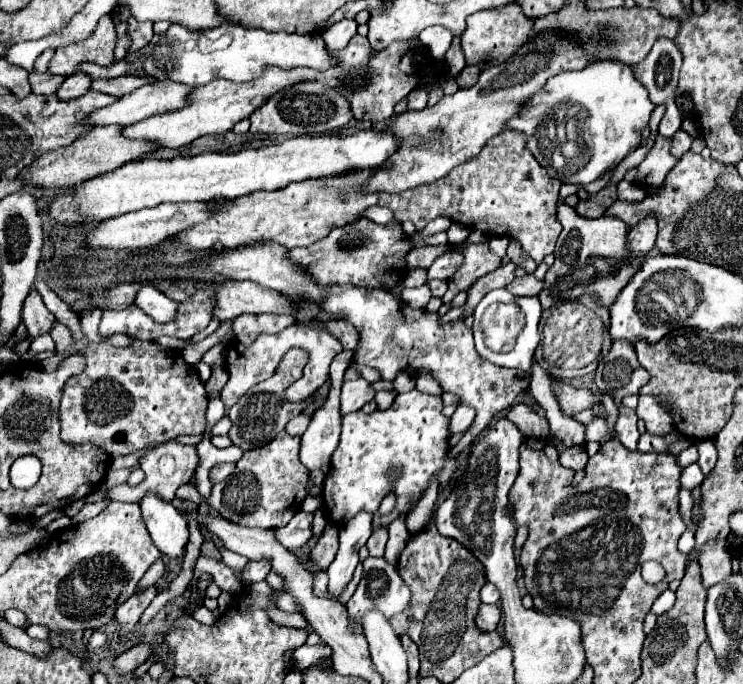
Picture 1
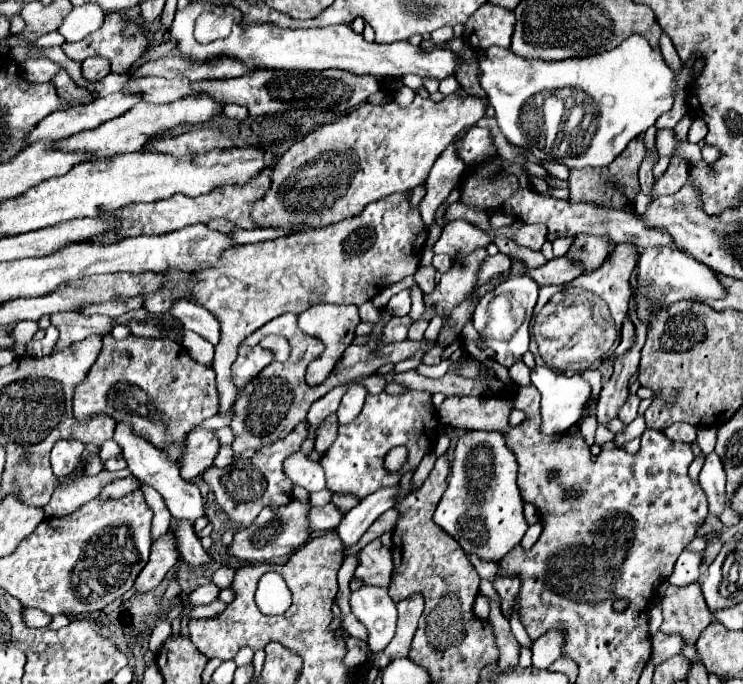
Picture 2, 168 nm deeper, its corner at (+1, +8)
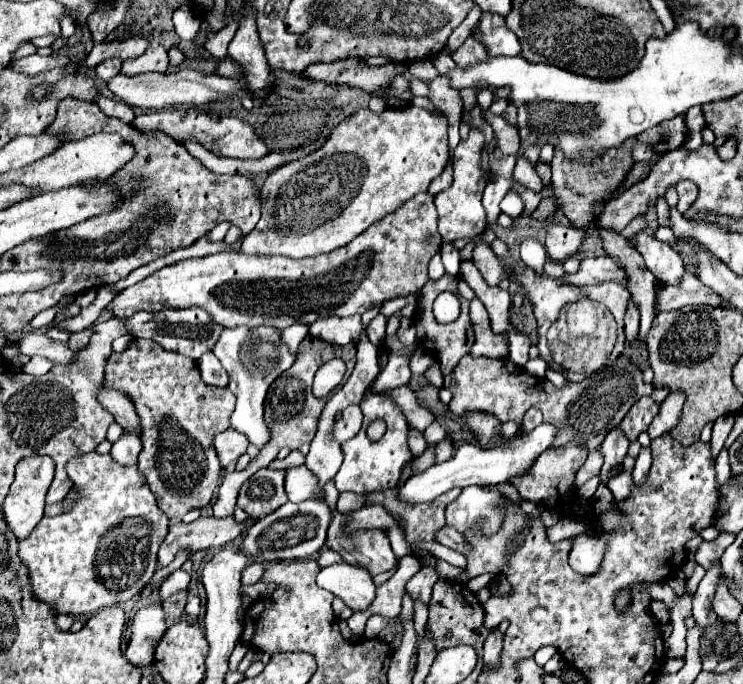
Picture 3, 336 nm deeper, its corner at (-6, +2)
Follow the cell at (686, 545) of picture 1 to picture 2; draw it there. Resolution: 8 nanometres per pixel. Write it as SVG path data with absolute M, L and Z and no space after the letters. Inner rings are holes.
M684 548L678 557L676 566L674 566L672 576L668 578L668 582L674 584L674 586L684 586L684 584L690 584L690 582L698 580L700 562L702 562L702 556L698 552L688 551L687 548Z

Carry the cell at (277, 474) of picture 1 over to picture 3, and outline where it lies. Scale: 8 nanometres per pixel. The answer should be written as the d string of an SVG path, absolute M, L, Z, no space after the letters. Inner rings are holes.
M259 470L239 492L237 504L251 518L261 518L265 514L275 512L279 506L287 502L287 494L283 488L283 470Z

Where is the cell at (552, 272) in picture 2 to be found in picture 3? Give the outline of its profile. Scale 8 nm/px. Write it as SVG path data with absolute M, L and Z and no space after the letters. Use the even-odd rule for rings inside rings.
M601 256L601 258L581 260L581 270L577 274L567 274L563 282L577 284L577 286L617 282L617 284L623 284L623 288L627 288L627 274L611 256Z

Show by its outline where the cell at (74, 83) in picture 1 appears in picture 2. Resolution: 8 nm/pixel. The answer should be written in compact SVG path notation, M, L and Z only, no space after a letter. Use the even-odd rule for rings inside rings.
M86 58L82 64L82 76L88 82L98 82L110 72L110 62L106 58Z

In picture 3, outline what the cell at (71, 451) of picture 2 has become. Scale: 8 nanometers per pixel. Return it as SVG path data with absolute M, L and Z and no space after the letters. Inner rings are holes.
M89 452L73 458L67 464L67 474L73 480L73 488L81 494L79 500L73 500L61 514L43 518L27 540L19 542L19 556L29 568L29 580L39 600L51 604L59 614L83 616L95 614L105 606L127 602L149 584L157 568L157 550L167 536L169 518L157 506L137 464L121 466L111 454Z

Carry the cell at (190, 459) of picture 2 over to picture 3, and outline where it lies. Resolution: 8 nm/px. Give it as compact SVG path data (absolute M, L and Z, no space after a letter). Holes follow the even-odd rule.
M229 428L221 434L217 434L213 444L215 444L215 450L217 450L217 456L219 456L221 464L227 466L229 462L233 462L233 460L237 460L239 456L245 454L245 450L249 446L249 440L241 432L235 432L233 428Z

